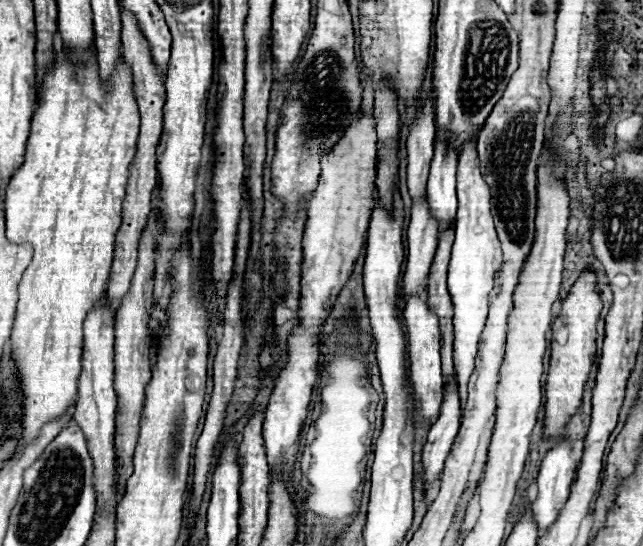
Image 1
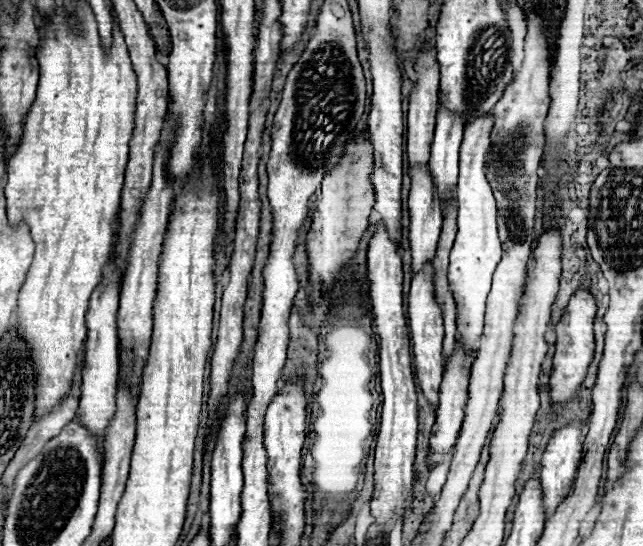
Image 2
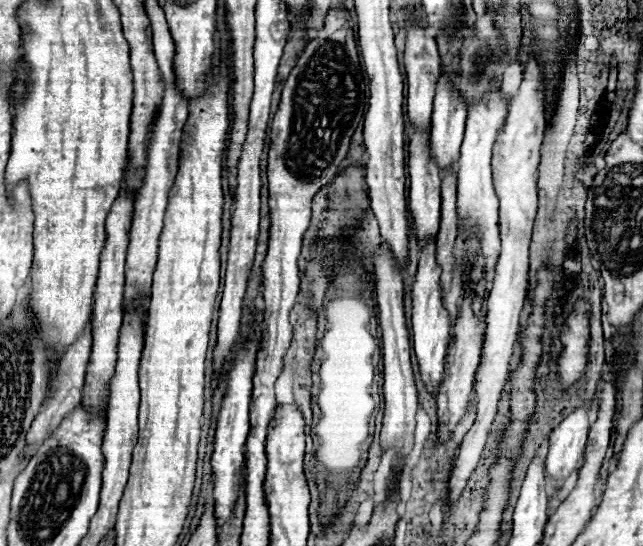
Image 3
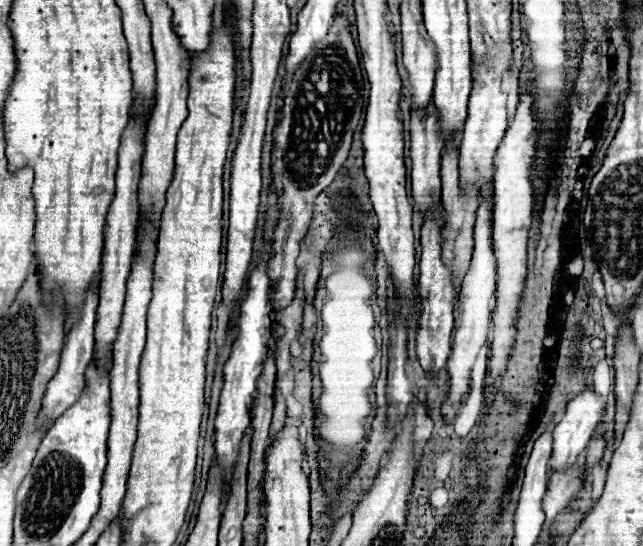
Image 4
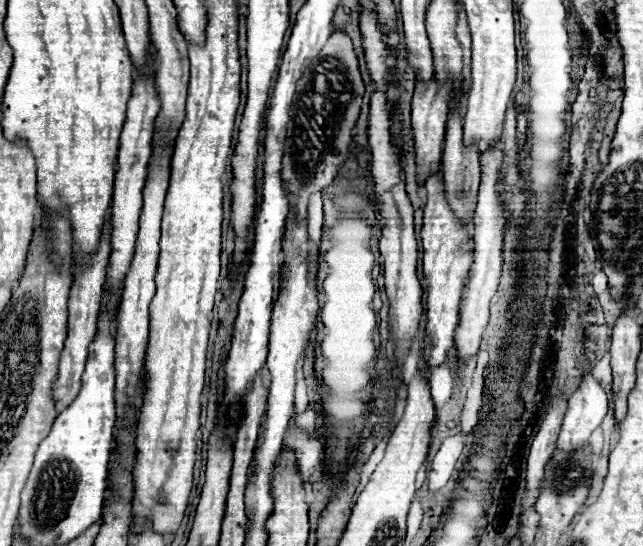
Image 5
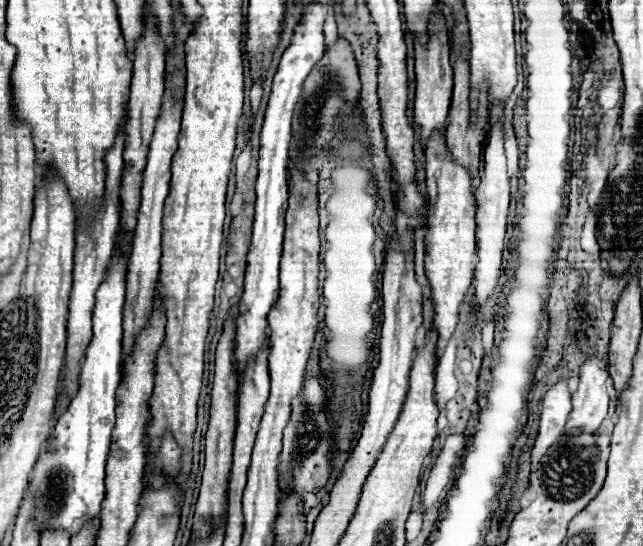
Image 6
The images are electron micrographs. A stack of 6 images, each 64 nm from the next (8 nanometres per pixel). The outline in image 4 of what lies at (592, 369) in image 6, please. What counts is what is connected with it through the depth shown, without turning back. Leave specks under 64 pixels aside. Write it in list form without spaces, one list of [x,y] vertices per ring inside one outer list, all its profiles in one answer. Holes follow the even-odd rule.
[[[584,388],[574,400],[568,402],[566,414],[554,430],[550,468],[564,470],[576,462],[576,456],[588,446],[592,432],[600,424],[604,408],[606,398],[596,394],[594,388]]]

